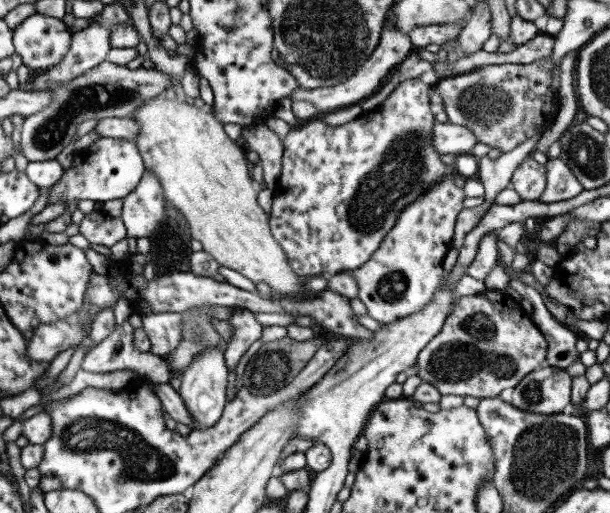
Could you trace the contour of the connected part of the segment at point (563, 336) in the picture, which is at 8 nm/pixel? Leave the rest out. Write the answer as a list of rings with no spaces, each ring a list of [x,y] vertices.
[[[511,278],[508,286],[514,289],[531,305],[530,318],[535,328],[543,335],[546,341],[545,365],[564,370],[575,360],[575,341],[577,334],[570,328],[563,326],[552,316],[543,305],[542,297],[533,289],[517,278]]]

